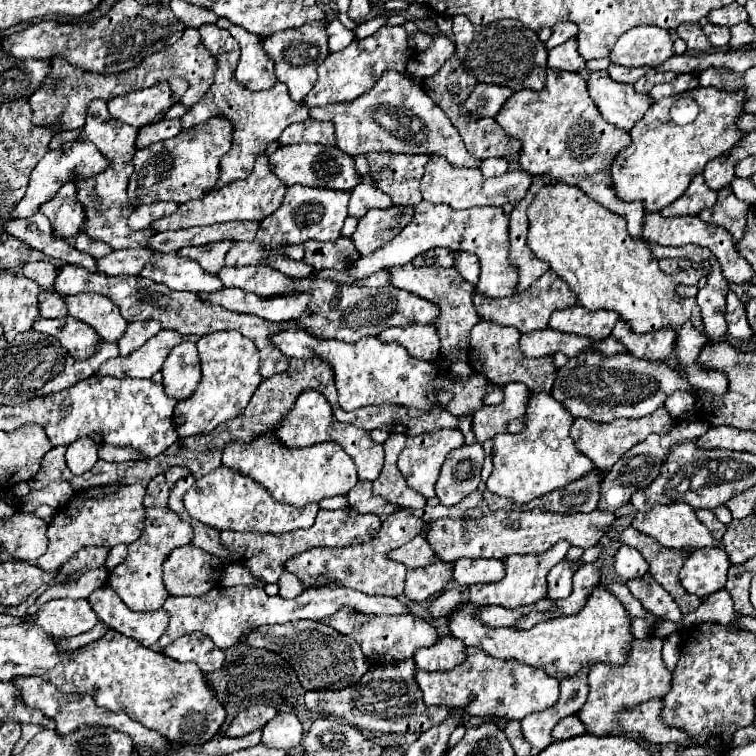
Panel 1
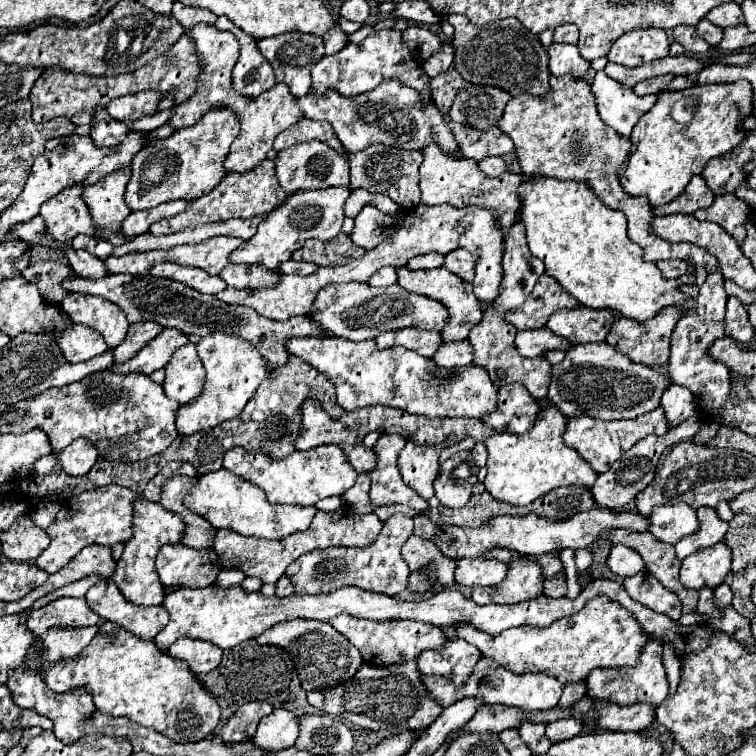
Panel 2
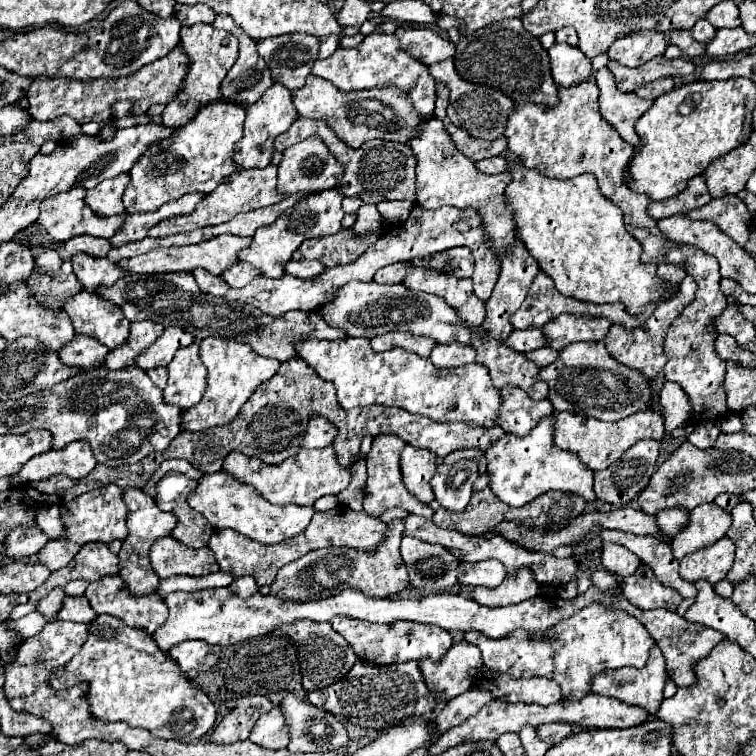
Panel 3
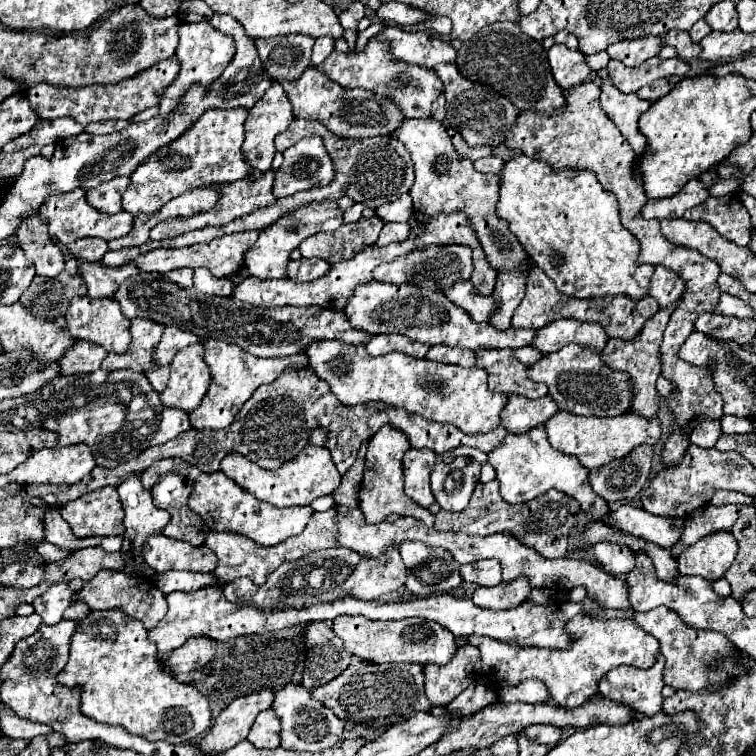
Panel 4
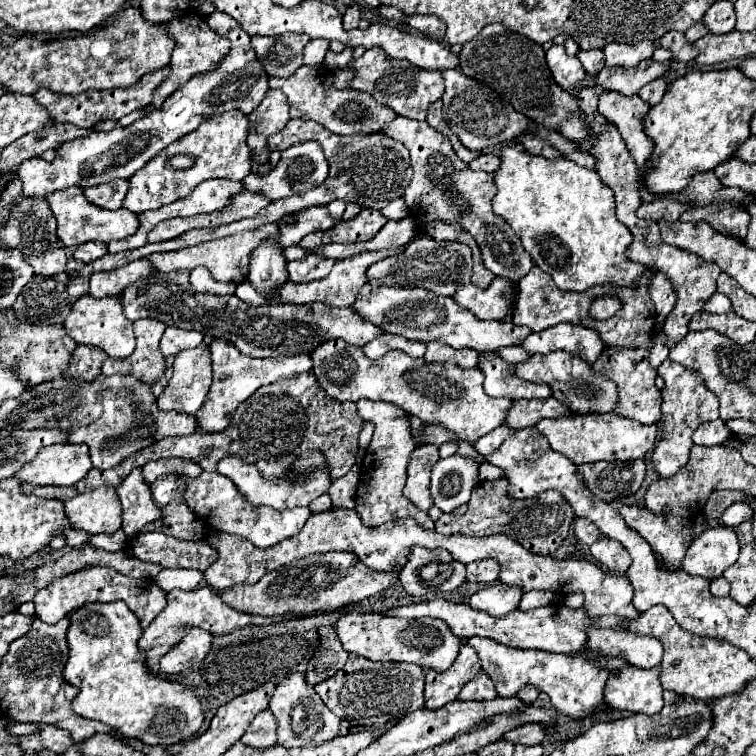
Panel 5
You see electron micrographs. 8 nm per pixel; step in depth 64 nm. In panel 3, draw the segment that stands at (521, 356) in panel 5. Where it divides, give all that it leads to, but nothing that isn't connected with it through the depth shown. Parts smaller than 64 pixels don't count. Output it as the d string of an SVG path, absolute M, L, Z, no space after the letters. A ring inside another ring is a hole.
M542 348L542 350L534 350L534 354L528 354L528 358L532 360L532 362L538 362L538 366L548 366L548 364L552 364L552 362L556 362L556 358L558 358L558 350L550 350L550 348Z

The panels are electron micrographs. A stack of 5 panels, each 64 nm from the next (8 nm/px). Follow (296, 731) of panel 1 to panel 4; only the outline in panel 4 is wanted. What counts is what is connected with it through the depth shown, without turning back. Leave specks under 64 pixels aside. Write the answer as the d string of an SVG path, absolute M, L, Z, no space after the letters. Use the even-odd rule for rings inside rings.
M264 710L258 714L248 740L258 748L278 748L280 746L280 720L274 710Z

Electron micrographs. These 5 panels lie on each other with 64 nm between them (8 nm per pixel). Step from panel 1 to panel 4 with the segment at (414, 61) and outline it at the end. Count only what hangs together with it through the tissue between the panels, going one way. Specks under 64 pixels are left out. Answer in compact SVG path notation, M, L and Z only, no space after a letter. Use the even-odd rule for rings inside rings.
M442 64L434 66L436 76L444 84L444 92L448 96L448 116L454 120L456 130L470 142L470 146L500 146L506 138L506 132L510 130L512 122L518 118L518 108L504 96L498 96L488 86L478 86L458 74L456 64Z

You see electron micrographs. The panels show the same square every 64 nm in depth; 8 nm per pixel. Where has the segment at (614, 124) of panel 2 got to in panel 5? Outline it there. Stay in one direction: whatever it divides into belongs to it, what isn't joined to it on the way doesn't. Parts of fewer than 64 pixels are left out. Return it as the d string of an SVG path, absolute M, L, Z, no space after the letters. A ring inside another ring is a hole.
M604 90L600 94L598 110L602 110L602 114L606 114L606 118L610 118L610 122L618 126L634 162L638 164L640 174L644 176L646 162L650 160L654 148L650 138L642 130L642 122L650 106L638 96L622 96L614 90Z

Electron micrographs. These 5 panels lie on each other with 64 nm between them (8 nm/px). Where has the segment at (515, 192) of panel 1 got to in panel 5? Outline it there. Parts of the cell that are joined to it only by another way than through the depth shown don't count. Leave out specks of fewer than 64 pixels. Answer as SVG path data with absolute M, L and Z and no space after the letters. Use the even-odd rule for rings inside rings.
M398 116L386 130L384 136L390 136L402 142L410 150L414 178L406 188L404 200L412 212L412 218L418 222L426 222L426 218L442 218L444 222L458 222L468 230L478 242L484 258L484 266L494 276L506 276L508 280L520 280L532 268L532 258L522 248L520 238L510 230L504 218L492 212L492 198L496 196L494 176L472 170L466 162L462 162L450 140L432 128L426 120L412 120Z

